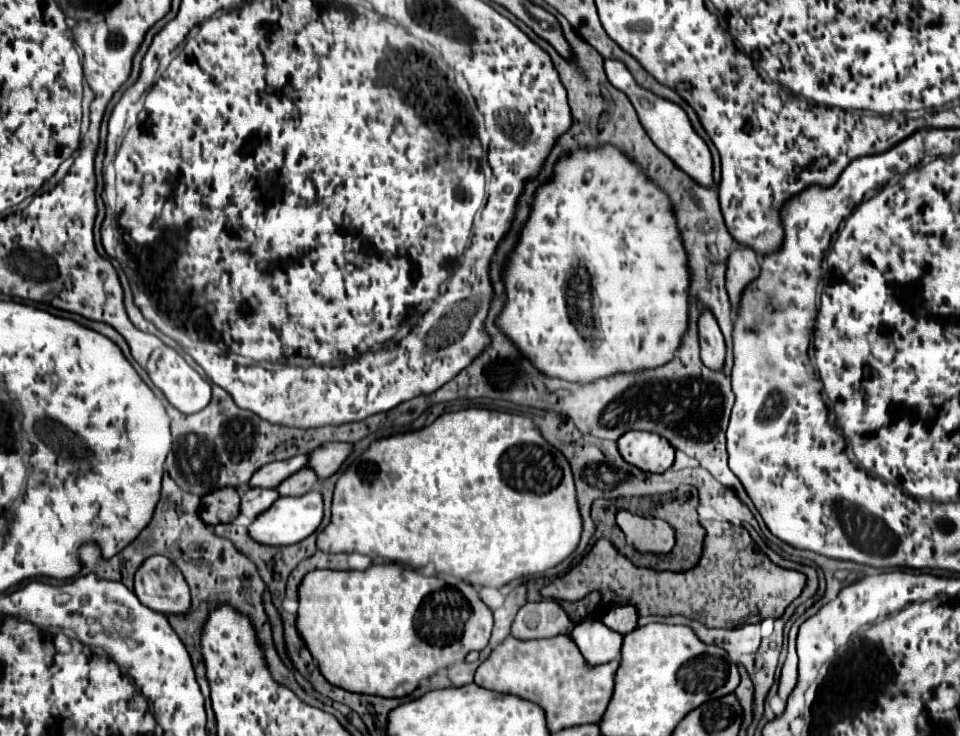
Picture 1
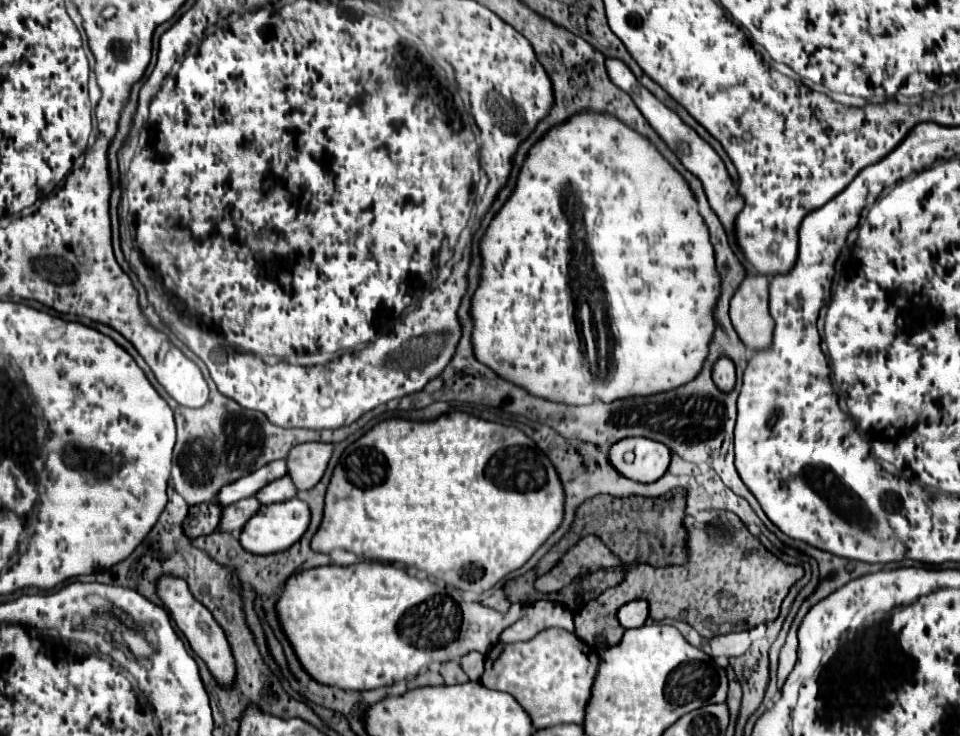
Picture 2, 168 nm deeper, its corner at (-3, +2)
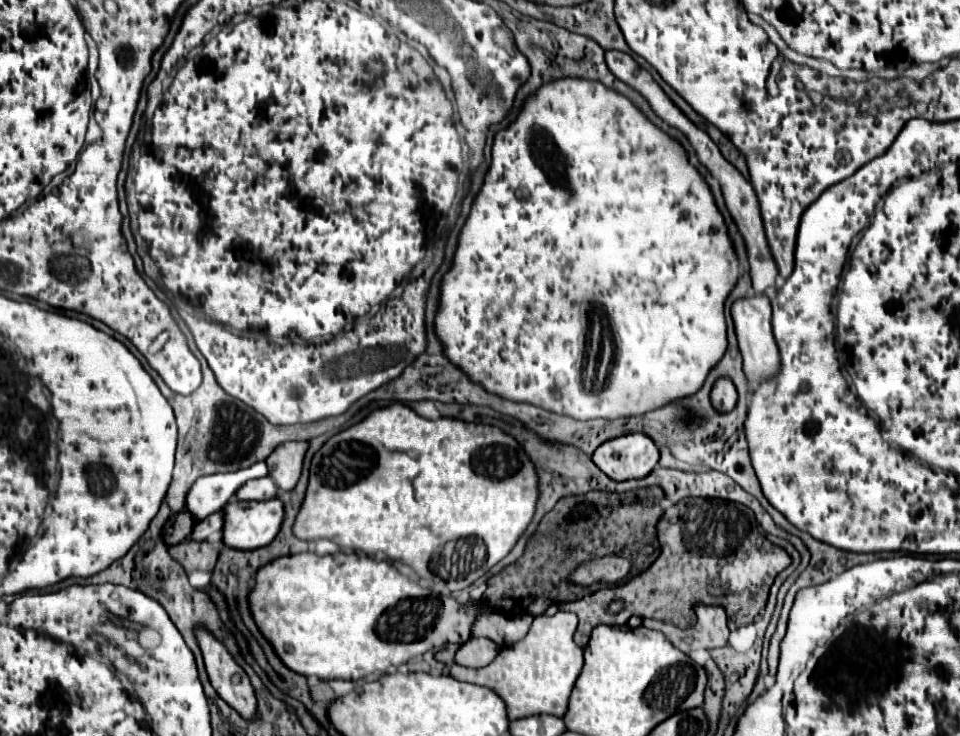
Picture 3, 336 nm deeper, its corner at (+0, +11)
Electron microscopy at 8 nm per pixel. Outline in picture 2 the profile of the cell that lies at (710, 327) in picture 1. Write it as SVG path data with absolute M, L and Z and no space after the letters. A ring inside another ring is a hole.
M722 357L716 365L714 365L714 383L722 393L730 393L736 385L736 373L734 373L734 363L728 357Z

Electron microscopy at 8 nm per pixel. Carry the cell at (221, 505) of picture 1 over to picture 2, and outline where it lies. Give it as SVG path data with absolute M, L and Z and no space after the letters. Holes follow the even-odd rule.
M216 503L190 507L190 513L188 513L186 521L182 523L184 535L188 539L196 539L200 535L210 535L220 525L220 513L222 513L222 509Z

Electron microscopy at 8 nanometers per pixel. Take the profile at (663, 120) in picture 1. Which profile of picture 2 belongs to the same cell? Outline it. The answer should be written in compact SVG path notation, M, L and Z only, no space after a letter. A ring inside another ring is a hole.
M606 59L606 69L608 69L608 75L610 75L612 83L618 85L622 91L626 91L626 93L632 97L632 101L634 101L636 107L642 111L642 115L648 119L648 123L656 129L656 133L668 143L668 147L670 147L672 151L676 151L676 153L680 155L684 167L702 181L704 191L706 191L706 195L708 195L708 201L710 201L714 213L718 215L718 219L722 221L722 225L724 225L724 229L726 229L726 233L728 233L732 251L736 253L736 257L740 259L740 263L746 267L748 273L756 273L756 271L748 265L744 253L740 251L740 247L738 247L738 243L736 243L734 223L736 223L738 213L740 213L742 207L744 207L744 199L742 199L742 195L738 193L738 189L734 187L734 181L730 179L730 175L728 175L728 171L726 171L726 167L724 167L724 161L718 157L718 153L716 153L692 127L688 127L674 111L670 111L670 109L668 109L664 103L660 103L644 85L640 85L638 79L634 77L634 73L626 67L626 63L622 63L620 59Z

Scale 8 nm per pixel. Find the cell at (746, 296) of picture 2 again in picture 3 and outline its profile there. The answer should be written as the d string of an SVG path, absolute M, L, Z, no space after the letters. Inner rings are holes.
M755 294L747 298L739 298L731 306L731 316L735 322L735 332L739 340L739 350L743 354L743 370L749 380L749 388L753 390L761 380L777 374L779 368L779 350L771 332L771 304L765 294Z

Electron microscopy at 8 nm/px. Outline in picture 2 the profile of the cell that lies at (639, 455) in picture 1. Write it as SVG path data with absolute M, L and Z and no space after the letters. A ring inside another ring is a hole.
M622 439L612 445L608 459L620 475L638 483L654 483L668 471L670 451L652 439ZM628 453L634 455L632 463L626 459Z

